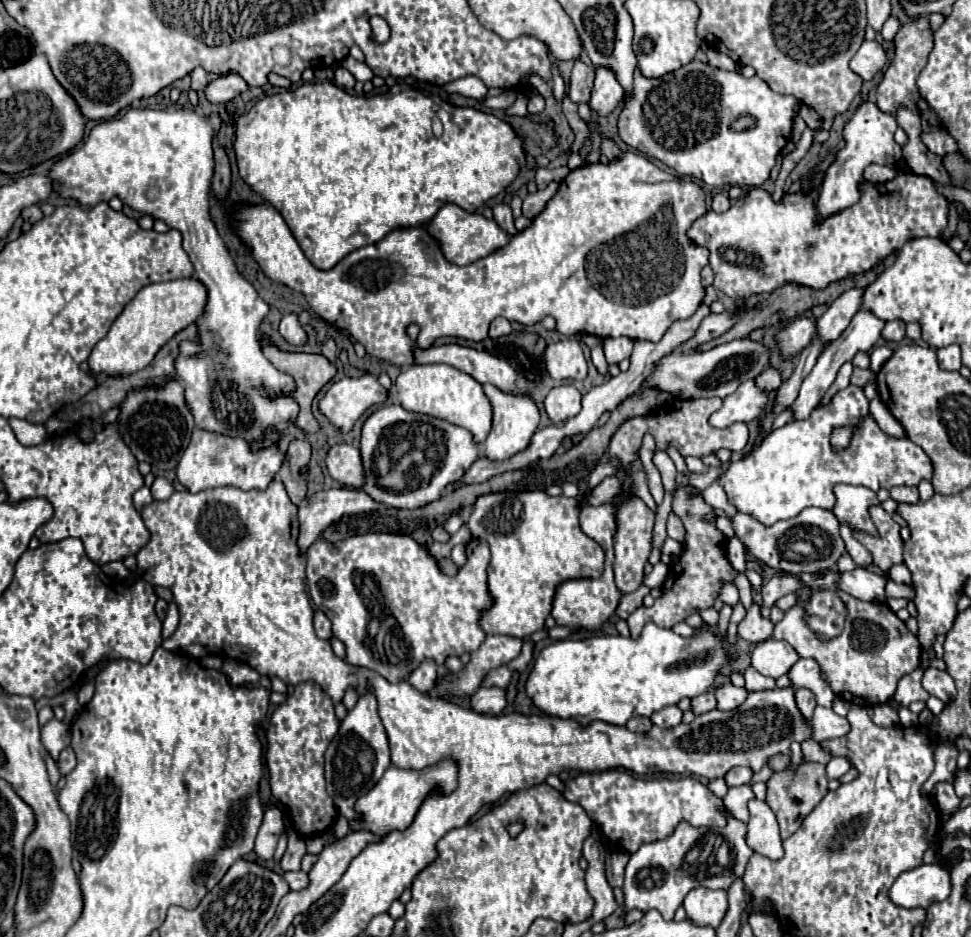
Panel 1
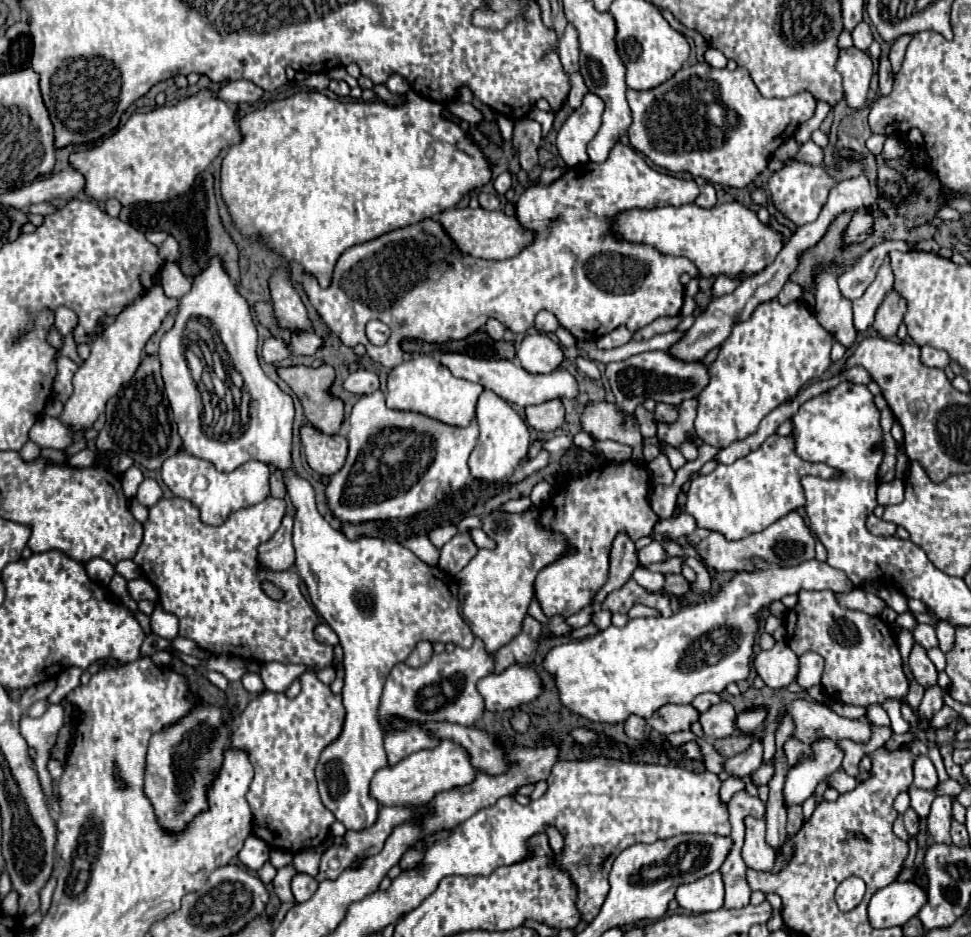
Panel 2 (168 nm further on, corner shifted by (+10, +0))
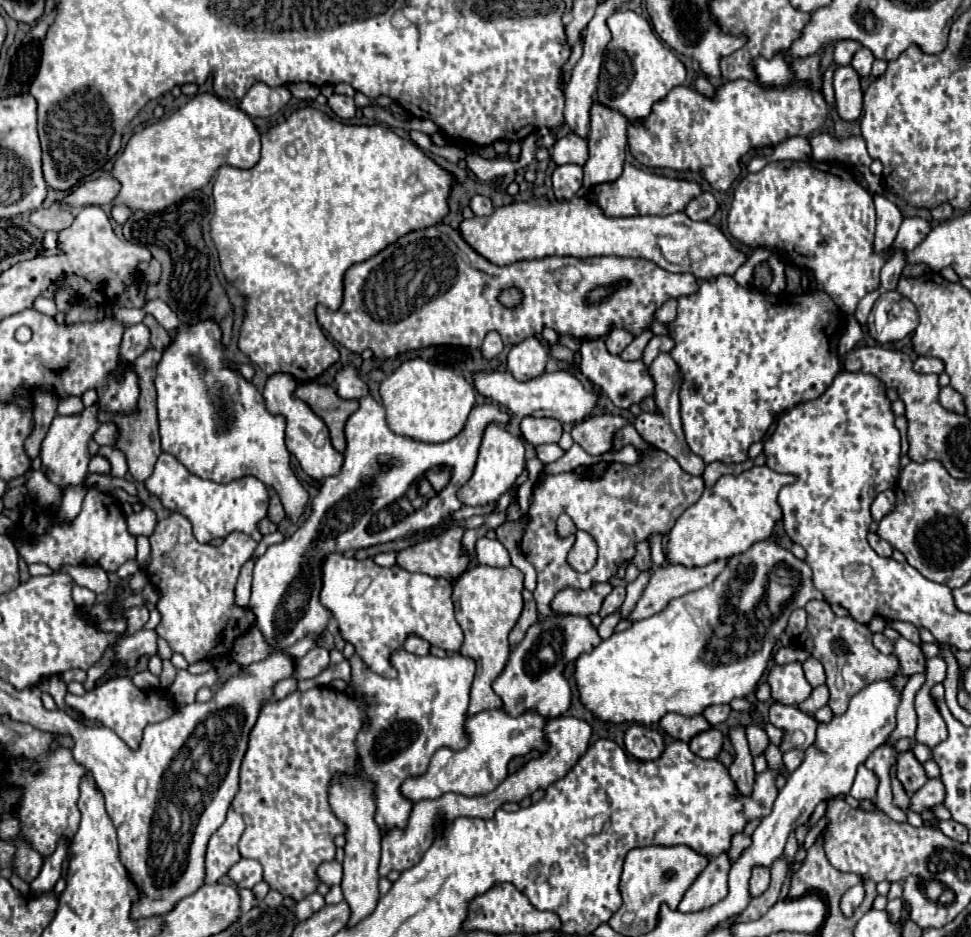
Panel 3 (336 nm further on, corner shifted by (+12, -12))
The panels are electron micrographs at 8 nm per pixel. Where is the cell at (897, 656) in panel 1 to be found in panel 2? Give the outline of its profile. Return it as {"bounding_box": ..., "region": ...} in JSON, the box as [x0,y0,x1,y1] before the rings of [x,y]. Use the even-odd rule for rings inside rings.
{"bounding_box":[784,589,908,707],"region":[[[802,589],[802,593],[798,593],[798,605],[788,611],[784,625],[786,643],[796,655],[814,651],[824,657],[822,687],[830,699],[866,707],[890,697],[904,697],[908,693],[908,681],[902,671],[902,657],[894,627],[882,617],[842,607],[834,591]]]}

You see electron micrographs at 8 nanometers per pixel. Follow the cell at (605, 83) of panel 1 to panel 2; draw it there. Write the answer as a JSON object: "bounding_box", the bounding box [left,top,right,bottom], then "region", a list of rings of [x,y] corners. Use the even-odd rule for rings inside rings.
{"bounding_box":[556,93,604,167],"region":[[[586,93],[582,105],[562,125],[556,139],[556,147],[568,167],[588,163],[586,147],[600,129],[602,113],[604,101],[596,93]]]}

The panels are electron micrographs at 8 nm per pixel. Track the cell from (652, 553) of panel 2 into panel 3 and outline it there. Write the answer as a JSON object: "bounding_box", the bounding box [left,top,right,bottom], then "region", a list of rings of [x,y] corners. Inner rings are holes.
{"bounding_box":[646,535,664,565],"region":[[[650,535],[646,541],[650,543],[654,565],[660,565],[662,559],[664,559],[664,557],[662,557],[662,535]]]}

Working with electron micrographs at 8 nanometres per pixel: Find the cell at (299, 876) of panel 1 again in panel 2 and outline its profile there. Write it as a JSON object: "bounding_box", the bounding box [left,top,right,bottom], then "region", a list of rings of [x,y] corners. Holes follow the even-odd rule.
{"bounding_box":[292,873,318,903],"region":[[[296,873],[292,877],[292,893],[296,897],[296,903],[308,901],[316,889],[318,889],[318,883],[314,881],[314,877],[310,877],[306,873]]]}

